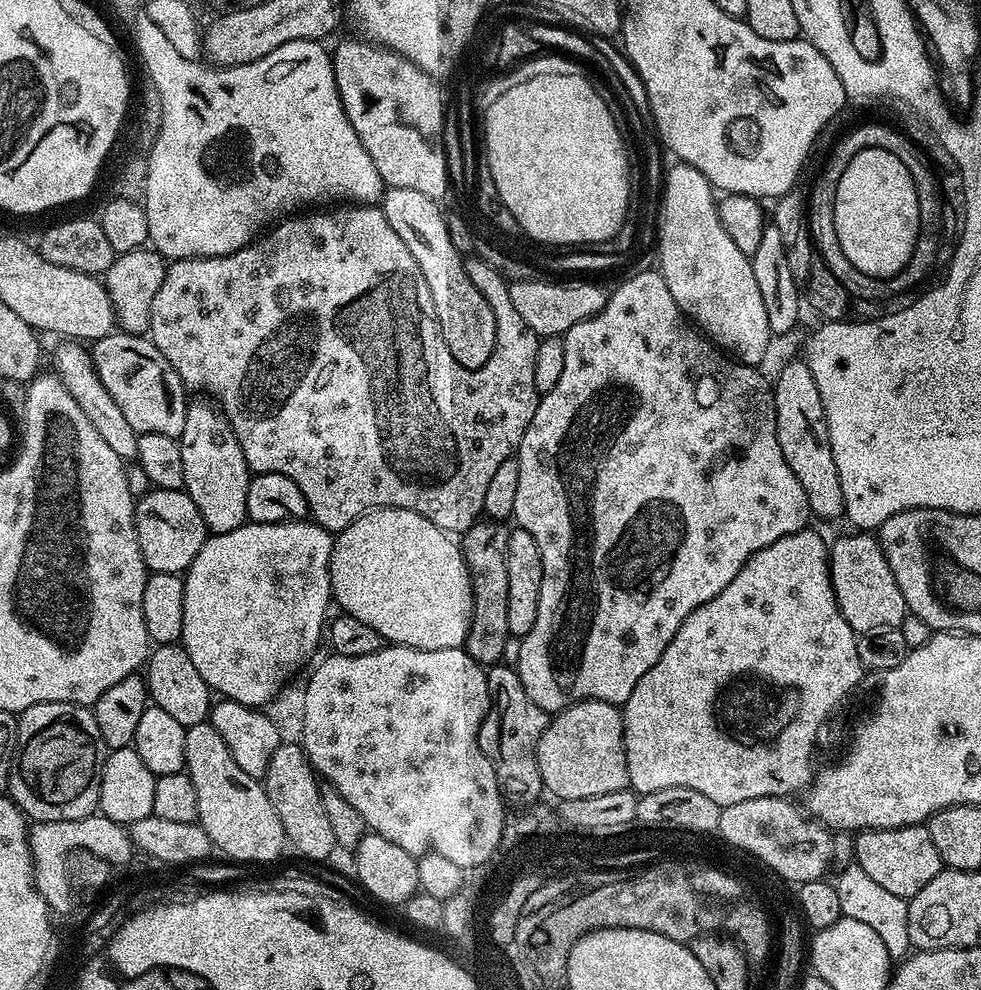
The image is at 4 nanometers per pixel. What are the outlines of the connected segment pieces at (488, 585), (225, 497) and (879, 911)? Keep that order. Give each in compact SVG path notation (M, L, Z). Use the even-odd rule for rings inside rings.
M481 518L464 531L459 541L460 551L464 553L464 561L472 579L472 621L463 649L481 666L491 666L503 661L503 650L509 637L507 608L510 585L506 575L509 531L507 523Z
M189 403L186 426L178 439L182 450L183 491L198 506L209 533L215 534L238 530L248 520L246 494L250 469L230 422L215 403L208 403Z
M854 862L843 865L844 868L834 876L834 899L842 906L842 916L849 916L863 922L877 932L878 938L886 945L886 954L890 954L893 962L899 962L909 955L910 922L908 921L908 901L898 898L898 894L890 894L879 882L873 882L866 875L866 870Z

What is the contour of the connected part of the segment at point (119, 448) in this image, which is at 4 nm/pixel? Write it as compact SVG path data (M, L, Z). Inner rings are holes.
M80 342L61 344L64 345L56 352L55 375L60 377L66 390L70 390L74 402L78 402L78 406L82 406L82 414L86 414L86 418L90 418L94 430L98 430L98 435L109 444L110 450L114 450L114 454L118 454L120 459L125 462L135 461L138 434L134 430L134 426L130 426L130 422L126 422L122 409L118 407L118 402L114 402L114 398L110 398L109 392L106 391L106 386L102 386L92 365L91 351Z

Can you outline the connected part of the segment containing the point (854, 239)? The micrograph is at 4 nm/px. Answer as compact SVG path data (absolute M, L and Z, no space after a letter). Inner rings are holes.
M863 150L862 154L854 154L854 158L850 158L850 166L846 166L846 170L842 170L842 178L838 178L834 198L834 230L838 230L842 254L846 254L846 258L850 258L862 274L870 274L876 280L889 280L903 272L922 235L918 194L915 193L914 178L904 163L894 154L888 155L888 152Z

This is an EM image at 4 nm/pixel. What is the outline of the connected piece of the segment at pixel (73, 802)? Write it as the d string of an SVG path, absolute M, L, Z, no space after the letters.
M50 702L49 704L35 704L19 713L20 725L16 732L15 760L12 761L12 771L9 774L7 795L20 807L25 817L32 822L45 820L77 820L93 815L97 811L100 802L100 779L102 778L102 766L106 755L106 745L102 734L98 730L95 711L91 707L82 704L63 704L62 702Z

